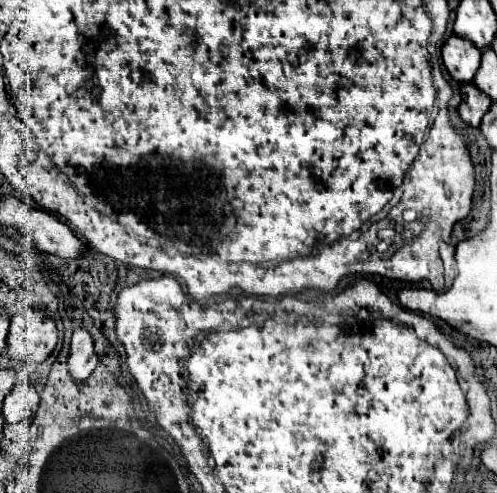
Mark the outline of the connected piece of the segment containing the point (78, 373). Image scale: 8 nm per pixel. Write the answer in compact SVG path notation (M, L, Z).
M77 327L73 331L71 339L71 353L69 353L69 371L75 379L87 379L95 365L99 363L99 357L95 353L95 341L93 335L85 327Z

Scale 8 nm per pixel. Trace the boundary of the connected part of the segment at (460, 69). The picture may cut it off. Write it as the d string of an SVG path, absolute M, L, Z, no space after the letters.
M453 33L443 43L441 55L447 71L455 81L459 83L473 81L475 71L479 69L479 63L481 63L481 51L477 51L477 47L469 43L469 39L461 39L459 35Z

